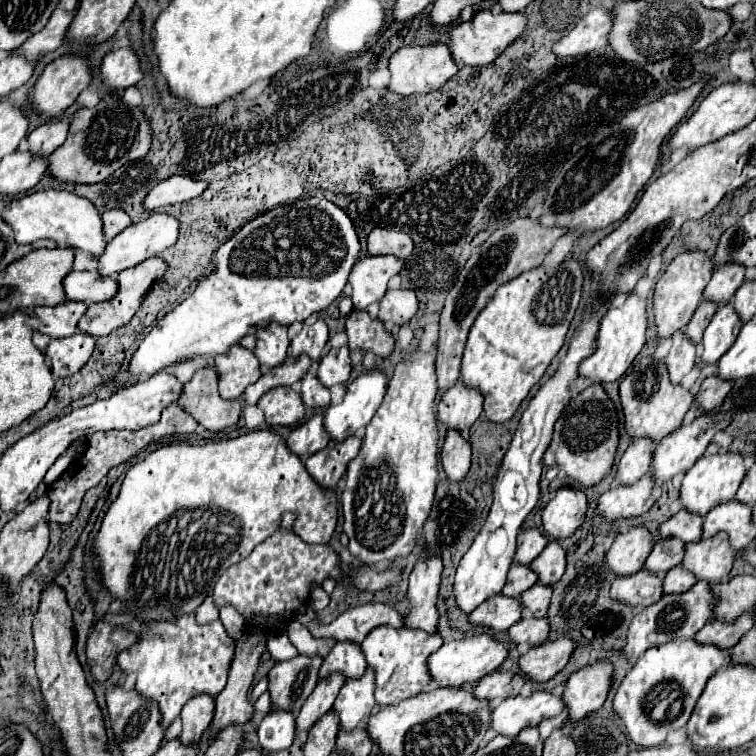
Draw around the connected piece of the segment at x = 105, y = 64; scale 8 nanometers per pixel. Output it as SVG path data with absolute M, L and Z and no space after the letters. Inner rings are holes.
M120 48L108 52L102 58L98 68L98 76L106 90L124 90L136 86L142 78L142 70L138 66L138 58L130 48Z

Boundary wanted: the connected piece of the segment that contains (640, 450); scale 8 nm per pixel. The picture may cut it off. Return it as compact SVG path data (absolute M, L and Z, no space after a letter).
M646 438L634 440L618 462L614 486L630 486L638 482L650 470L652 452L654 452L654 444L650 440Z

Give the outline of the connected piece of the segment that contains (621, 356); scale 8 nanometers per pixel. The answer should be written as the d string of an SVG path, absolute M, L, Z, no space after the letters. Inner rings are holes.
M630 294L622 306L610 308L600 320L600 328L596 334L596 350L592 352L592 356L588 356L588 360L582 362L578 370L580 376L598 384L620 380L630 368L632 360L642 350L646 340L644 332L646 332L646 302L640 300L636 294Z

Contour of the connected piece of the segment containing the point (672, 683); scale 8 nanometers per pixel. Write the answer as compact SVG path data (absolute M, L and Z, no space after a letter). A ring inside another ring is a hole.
M672 640L654 648L648 648L634 668L624 676L622 684L618 686L618 692L612 700L614 714L624 722L630 740L638 746L660 746L666 740L666 734L670 730L682 728L702 694L708 678L716 674L720 668L730 664L730 652L720 650L712 644L698 644L694 640ZM664 696L668 696L668 708L666 716L662 720L654 720L652 716L652 706L662 702ZM680 704L680 712L672 714L672 706Z

